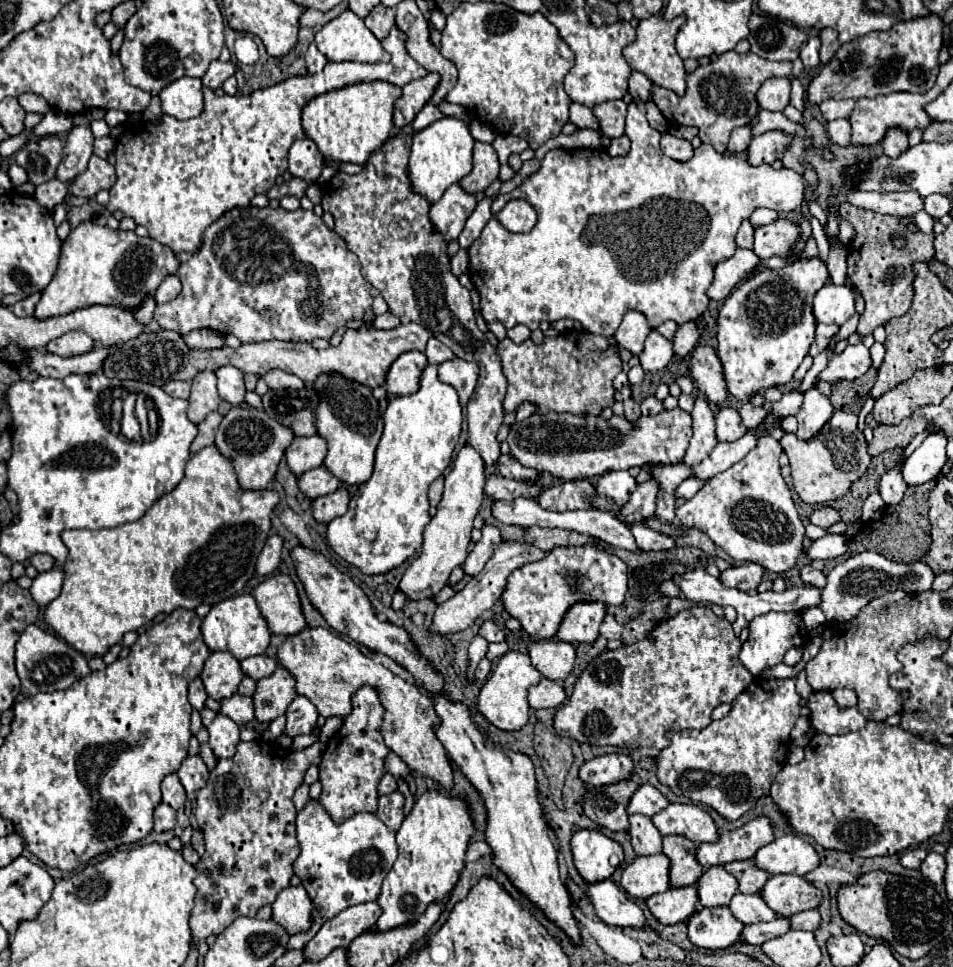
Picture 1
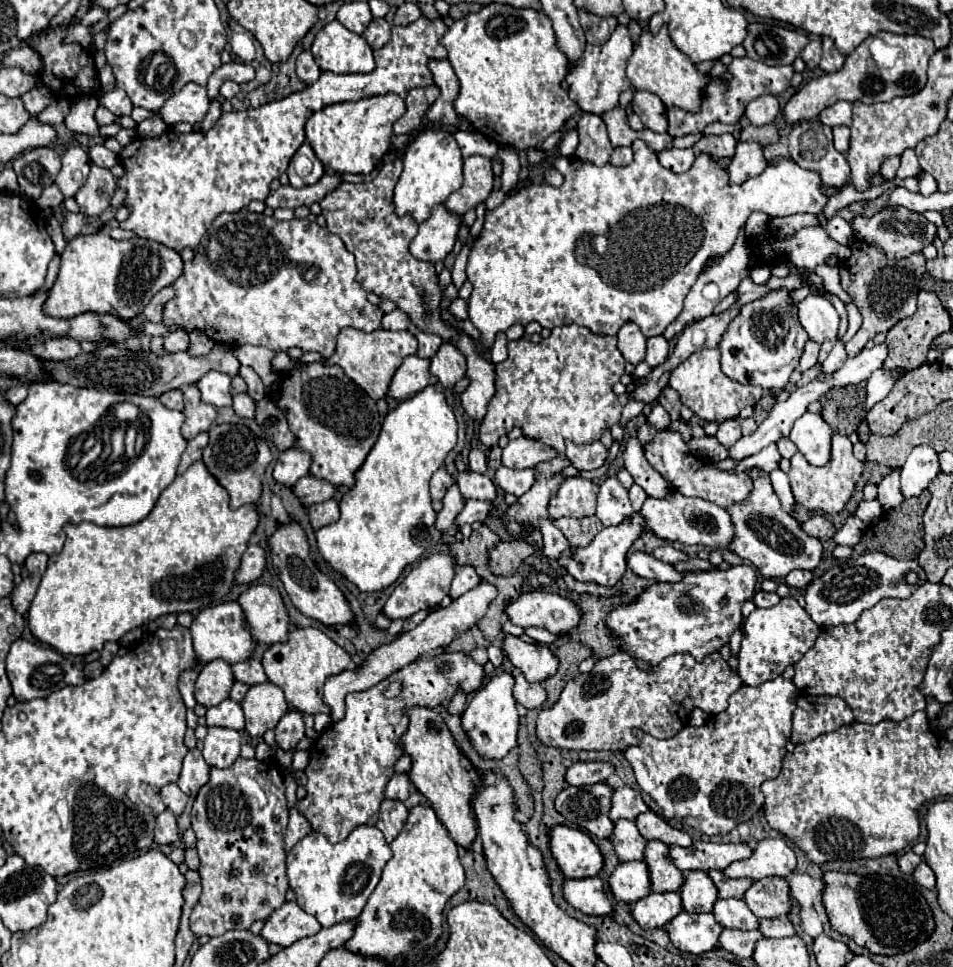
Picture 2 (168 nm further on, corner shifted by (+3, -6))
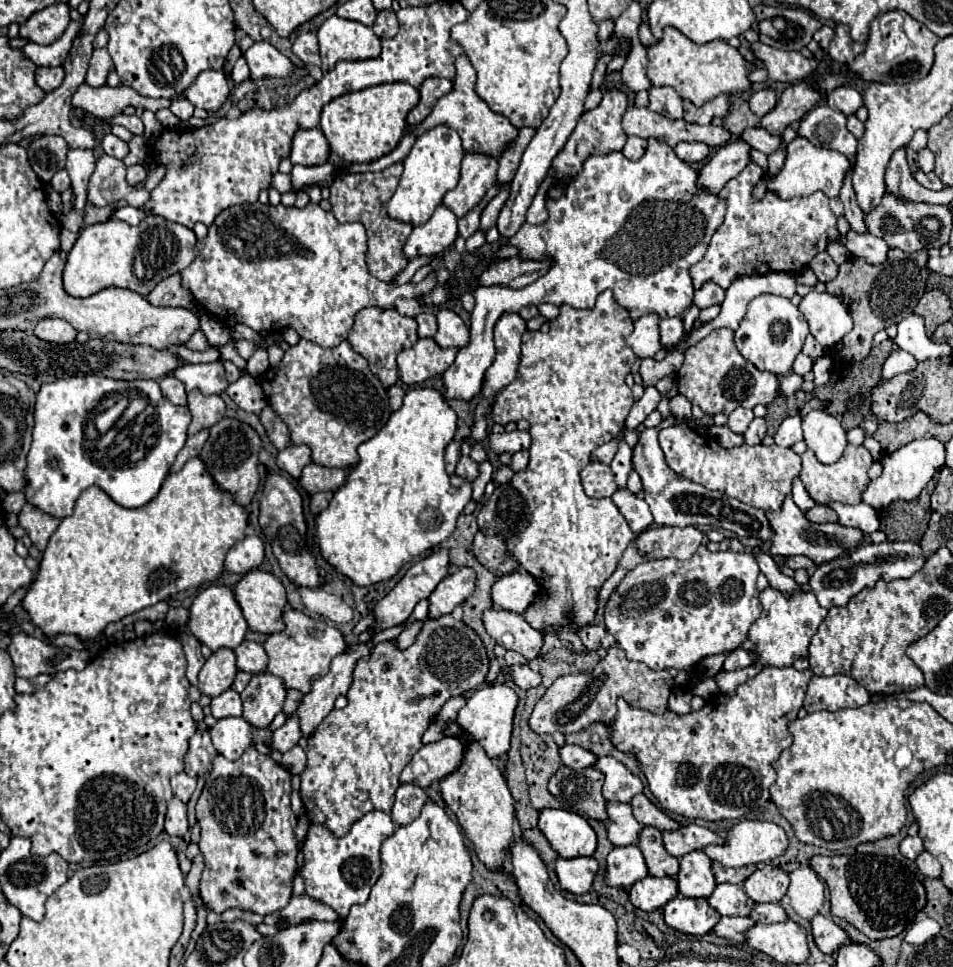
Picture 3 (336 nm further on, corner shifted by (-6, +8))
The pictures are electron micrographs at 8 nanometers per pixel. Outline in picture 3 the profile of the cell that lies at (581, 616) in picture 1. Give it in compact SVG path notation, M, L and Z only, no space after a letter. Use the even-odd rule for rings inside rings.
M514 570L494 582L492 602L508 612L522 614L530 606L530 600L534 600L536 592L538 584L534 584L534 578L524 570Z

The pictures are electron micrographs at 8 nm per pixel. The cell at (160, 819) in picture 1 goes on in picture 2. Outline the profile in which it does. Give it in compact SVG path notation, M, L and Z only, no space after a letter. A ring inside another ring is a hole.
M163 810L155 822L155 842L157 844L175 844L179 842L179 830L175 816L169 810Z

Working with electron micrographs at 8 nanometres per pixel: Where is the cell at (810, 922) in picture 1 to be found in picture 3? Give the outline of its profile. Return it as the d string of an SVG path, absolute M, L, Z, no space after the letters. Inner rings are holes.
M754 904L750 918L756 924L772 924L772 922L782 922L788 916L780 904Z

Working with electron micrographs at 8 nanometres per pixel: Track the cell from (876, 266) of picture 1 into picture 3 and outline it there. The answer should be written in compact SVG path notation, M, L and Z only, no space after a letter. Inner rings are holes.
M890 250L890 260L886 264L866 264L866 260L858 260L856 256L848 258L844 264L840 264L840 272L834 280L826 284L826 292L832 296L840 296L844 292L850 300L848 312L852 316L854 328L838 342L838 350L832 352L834 362L842 360L848 364L862 362L870 350L872 350L872 338L876 332L886 330L892 324L902 322L906 316L910 316L918 304L918 300L924 296L924 286L928 278L928 252L920 250L914 254L902 252L902 250Z

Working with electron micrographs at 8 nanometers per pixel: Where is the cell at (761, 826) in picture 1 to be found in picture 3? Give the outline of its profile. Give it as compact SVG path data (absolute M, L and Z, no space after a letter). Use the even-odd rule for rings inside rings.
M688 824L688 826L680 826L678 830L672 832L662 832L662 842L664 848L668 850L668 854L680 858L692 850L702 850L708 844L722 844L724 838L716 836L714 832L710 832L704 826L696 826L696 824Z

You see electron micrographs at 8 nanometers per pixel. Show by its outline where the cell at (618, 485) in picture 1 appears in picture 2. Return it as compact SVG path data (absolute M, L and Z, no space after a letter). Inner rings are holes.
M609 476L597 494L597 518L603 526L613 526L633 514L633 506L629 500L629 490L621 486L615 476Z

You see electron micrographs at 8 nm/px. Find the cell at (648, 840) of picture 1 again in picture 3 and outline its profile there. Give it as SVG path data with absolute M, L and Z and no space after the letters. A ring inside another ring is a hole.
M608 802L606 804L608 812L608 840L614 846L628 846L638 842L638 832L642 830L642 824L638 824L630 812L630 804L622 802Z

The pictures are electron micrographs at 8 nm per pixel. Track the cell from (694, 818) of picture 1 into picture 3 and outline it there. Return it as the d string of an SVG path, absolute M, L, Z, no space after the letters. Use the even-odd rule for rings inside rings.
M636 794L630 800L632 814L642 826L654 826L658 830L678 830L680 824L672 818L668 818L660 808L656 808L644 794Z

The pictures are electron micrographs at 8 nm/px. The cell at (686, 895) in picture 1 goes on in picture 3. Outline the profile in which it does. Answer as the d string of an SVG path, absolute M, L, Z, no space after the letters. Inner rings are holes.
M646 876L644 880L638 880L630 886L628 896L630 902L646 912L658 910L662 908L668 900L672 900L678 894L678 884L674 878L666 876L666 878L654 878L654 876Z

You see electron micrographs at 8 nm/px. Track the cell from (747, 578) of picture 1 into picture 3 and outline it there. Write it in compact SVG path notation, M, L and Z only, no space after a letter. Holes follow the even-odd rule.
M700 546L692 558L676 560L646 560L630 570L616 590L610 594L604 608L606 630L614 636L616 644L626 652L632 662L644 662L652 670L684 670L690 672L702 658L712 654L728 654L748 638L748 628L760 616L762 604L758 600L756 578L760 574L756 556L752 552L710 552Z

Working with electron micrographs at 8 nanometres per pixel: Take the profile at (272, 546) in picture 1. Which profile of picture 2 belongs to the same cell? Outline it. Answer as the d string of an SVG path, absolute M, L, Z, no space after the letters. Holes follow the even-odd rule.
M251 544L243 554L241 570L237 570L237 582L239 584L251 584L251 582L259 580L263 570L265 570L265 564L267 564L265 550L259 544Z

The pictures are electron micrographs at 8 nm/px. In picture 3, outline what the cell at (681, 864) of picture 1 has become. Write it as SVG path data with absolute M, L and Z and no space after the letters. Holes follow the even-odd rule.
M644 826L638 836L638 848L644 854L650 876L676 876L678 874L678 858L670 856L662 846L662 834L658 828Z

